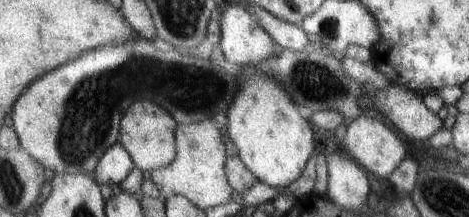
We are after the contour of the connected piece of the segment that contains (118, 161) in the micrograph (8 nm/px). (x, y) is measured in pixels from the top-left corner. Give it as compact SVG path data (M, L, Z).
M119 141L115 147L111 147L105 153L100 166L93 175L101 185L109 184L118 189L124 181L129 179L135 167L137 164L133 156L129 155L129 151Z

